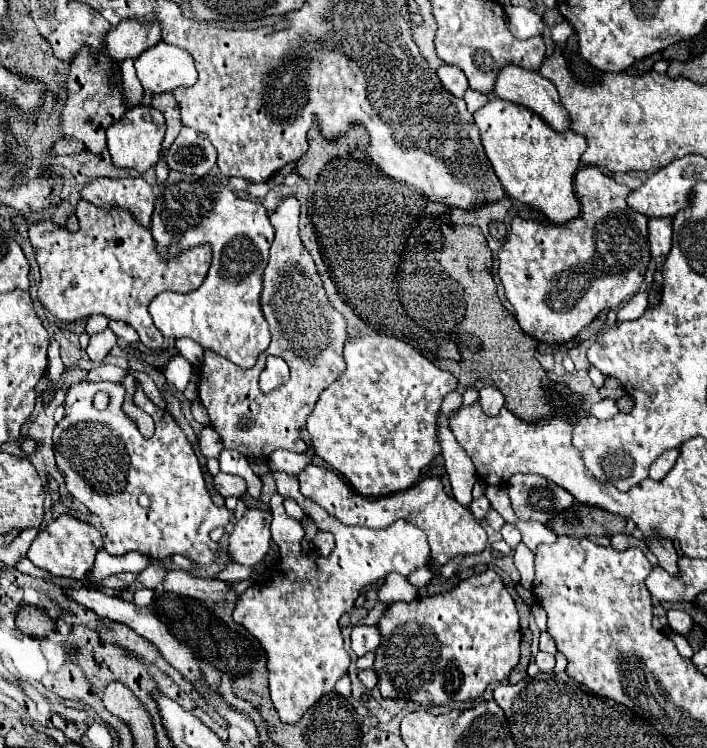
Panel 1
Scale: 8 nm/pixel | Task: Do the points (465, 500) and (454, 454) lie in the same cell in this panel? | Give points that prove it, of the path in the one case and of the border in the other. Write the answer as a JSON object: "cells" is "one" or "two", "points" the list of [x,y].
{"cells":"one","points":[[457,476]]}

